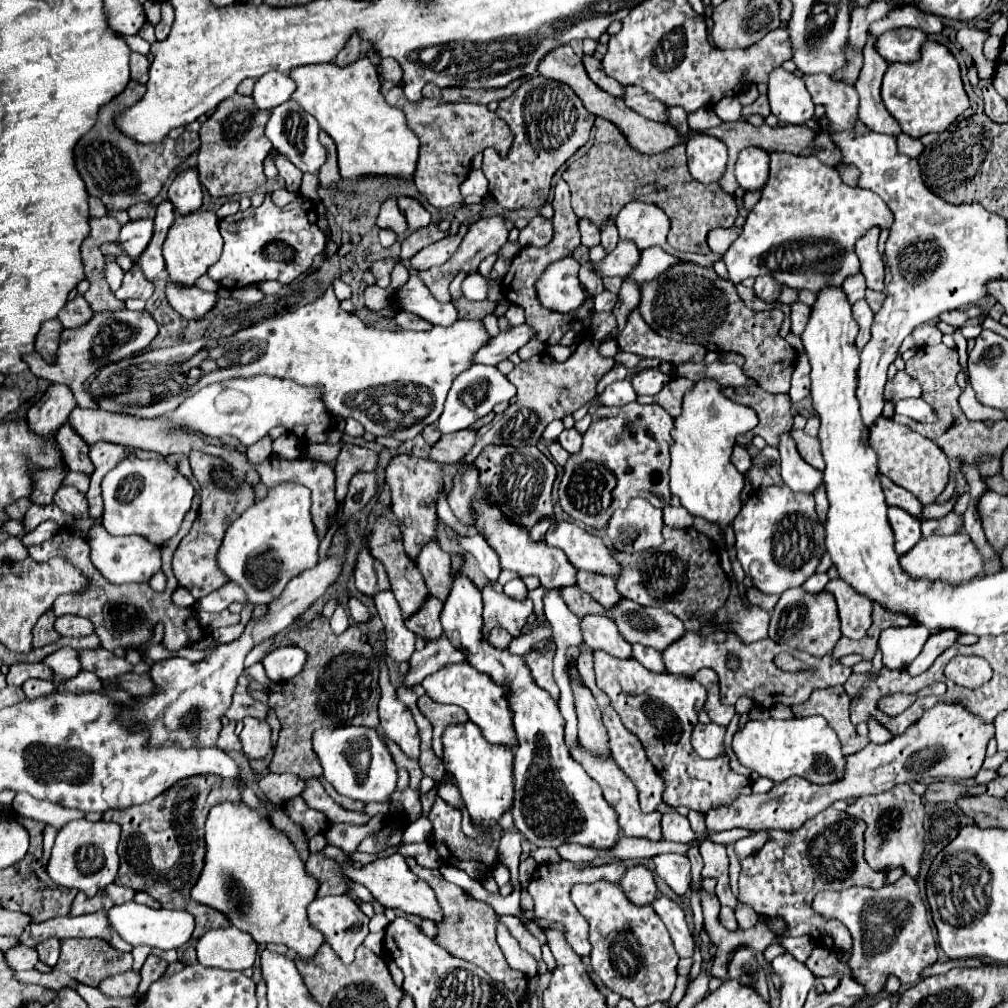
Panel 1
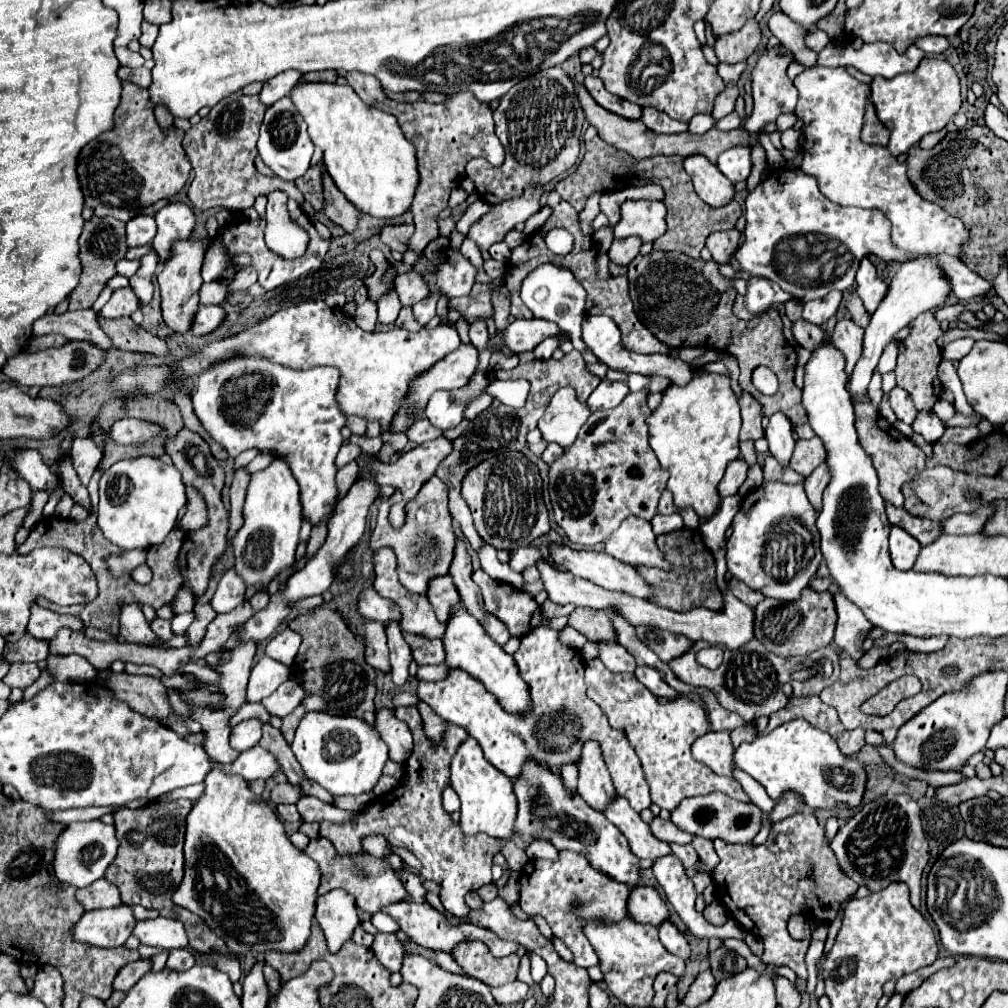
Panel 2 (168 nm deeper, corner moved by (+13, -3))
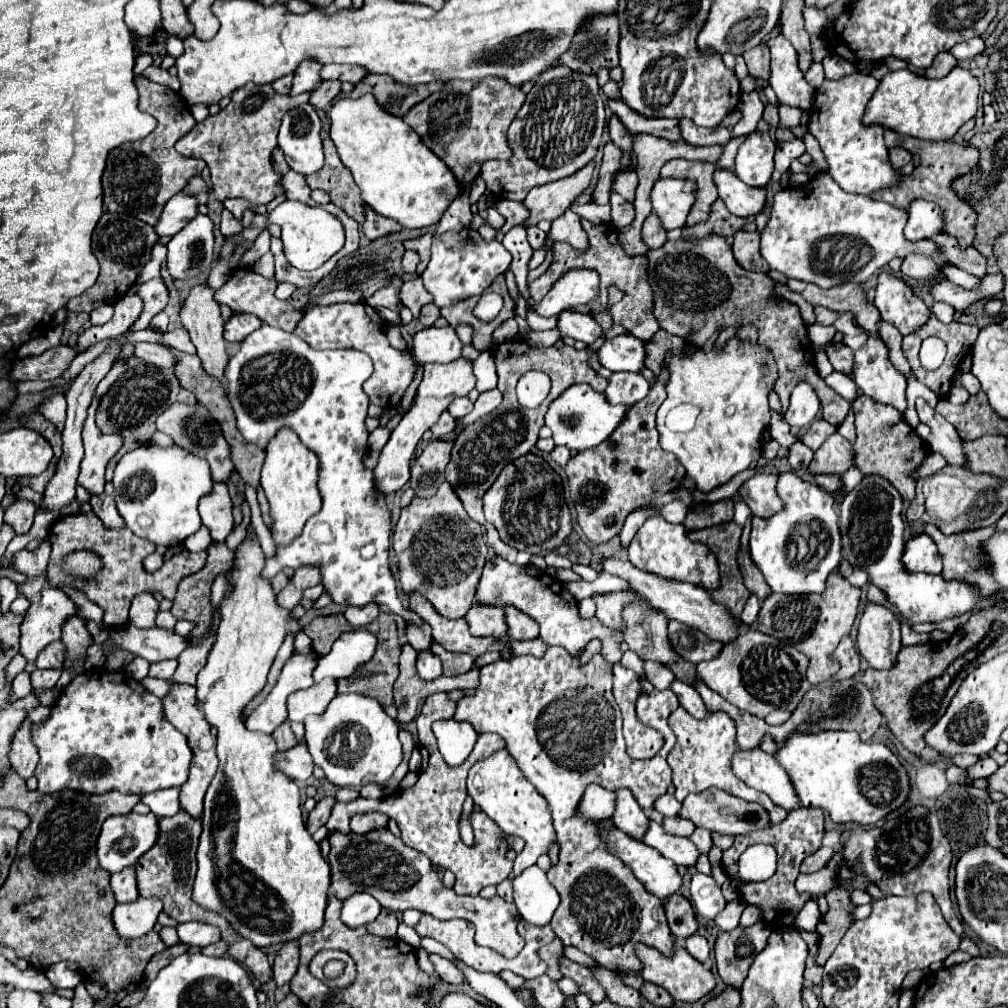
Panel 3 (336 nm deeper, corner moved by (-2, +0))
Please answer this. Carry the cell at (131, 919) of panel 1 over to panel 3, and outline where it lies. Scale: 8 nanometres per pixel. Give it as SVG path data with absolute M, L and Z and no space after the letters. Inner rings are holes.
M187 921L187 923L179 923L175 929L179 935L179 941L187 943L187 945L205 947L205 945L219 941L219 929L213 925L207 925L207 923Z

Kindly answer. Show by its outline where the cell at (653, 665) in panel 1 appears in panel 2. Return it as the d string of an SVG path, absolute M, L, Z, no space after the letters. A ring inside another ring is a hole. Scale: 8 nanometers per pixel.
M638 666L638 668L636 668L636 678L638 678L654 696L658 696L658 698L674 700L674 698L678 696L678 692L676 692L674 688L670 688L670 686L662 680L662 676L660 676L654 668L650 668L650 666Z

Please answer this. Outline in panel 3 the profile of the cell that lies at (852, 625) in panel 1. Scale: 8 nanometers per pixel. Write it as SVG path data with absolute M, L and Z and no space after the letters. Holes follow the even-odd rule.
M865 603L857 635L859 653L873 669L889 669L901 647L901 621L885 605Z

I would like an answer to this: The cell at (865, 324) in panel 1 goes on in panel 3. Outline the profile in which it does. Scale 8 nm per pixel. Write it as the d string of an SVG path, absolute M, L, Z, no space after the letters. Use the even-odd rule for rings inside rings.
M869 335L865 345L855 351L853 379L861 393L905 411L905 375L891 363L889 347L881 337Z

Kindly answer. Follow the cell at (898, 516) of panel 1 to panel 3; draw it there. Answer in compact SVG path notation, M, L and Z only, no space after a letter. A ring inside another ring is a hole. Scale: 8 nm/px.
M913 535L905 545L903 563L907 571L923 571L923 573L941 573L941 559L937 553L937 545L929 535Z

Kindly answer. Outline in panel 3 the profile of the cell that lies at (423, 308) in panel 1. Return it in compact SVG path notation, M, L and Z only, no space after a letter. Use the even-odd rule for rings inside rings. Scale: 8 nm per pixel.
M463 229L459 233L445 233L433 241L431 261L421 277L425 289L433 295L433 303L443 309L473 295L483 295L491 281L501 275L509 267L509 263L511 253L499 241L485 243L477 231Z

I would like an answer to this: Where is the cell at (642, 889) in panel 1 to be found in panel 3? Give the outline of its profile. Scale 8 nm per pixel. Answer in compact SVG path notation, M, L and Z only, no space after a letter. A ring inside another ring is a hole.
M671 895L665 899L665 915L671 933L677 939L685 939L697 931L697 921L691 903L683 895Z

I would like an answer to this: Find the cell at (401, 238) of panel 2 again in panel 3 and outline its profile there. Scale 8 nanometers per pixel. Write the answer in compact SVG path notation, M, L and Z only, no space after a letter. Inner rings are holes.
M425 233L417 239L407 239L407 241L403 241L403 245L405 245L405 249L413 249L413 251L419 253L421 261L417 265L417 273L421 275L423 267L427 267L429 259L431 259L431 233Z

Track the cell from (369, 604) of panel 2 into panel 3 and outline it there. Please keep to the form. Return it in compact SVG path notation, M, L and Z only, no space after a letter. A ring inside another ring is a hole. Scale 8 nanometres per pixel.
M407 623L407 625L405 625L405 635L407 635L409 645L411 645L415 651L425 651L425 649L429 649L429 643L431 643L431 627L429 627L429 623L421 623L421 625Z

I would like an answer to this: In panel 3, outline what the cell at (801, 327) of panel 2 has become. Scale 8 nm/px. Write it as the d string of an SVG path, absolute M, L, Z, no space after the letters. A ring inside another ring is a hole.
M829 341L825 345L825 351L827 351L827 357L833 365L835 371L841 371L841 373L851 373L851 367L853 367L853 351L849 349L849 345L845 345L843 341L835 343L835 341Z

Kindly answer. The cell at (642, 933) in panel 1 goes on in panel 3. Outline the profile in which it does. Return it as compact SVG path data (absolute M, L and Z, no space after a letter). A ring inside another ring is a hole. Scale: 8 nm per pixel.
M673 937L673 953L671 955L661 955L661 951L657 951L655 947L643 945L643 943L635 945L635 955L641 959L641 965L643 965L639 971L643 981L649 981L649 983L655 983L655 985L667 989L675 1001L693 1003L693 1001L701 999L703 995L707 995L715 987L713 973L697 959L691 959L691 955L677 943L675 937Z

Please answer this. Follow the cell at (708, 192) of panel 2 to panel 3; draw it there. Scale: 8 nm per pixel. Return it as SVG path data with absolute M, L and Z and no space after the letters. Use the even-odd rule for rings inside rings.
M715 169L715 185L719 197L725 201L727 209L733 215L747 217L757 215L765 205L765 189L761 187L747 187L731 169Z

